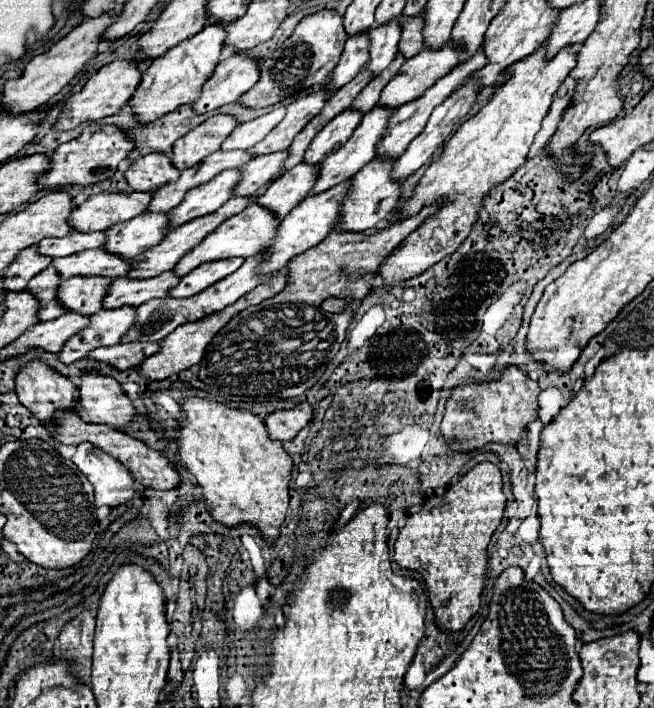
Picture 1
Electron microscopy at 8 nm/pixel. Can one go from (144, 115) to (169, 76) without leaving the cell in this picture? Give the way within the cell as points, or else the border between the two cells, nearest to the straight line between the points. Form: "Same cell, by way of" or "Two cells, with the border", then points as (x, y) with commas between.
Same cell, by way of (155, 94)

